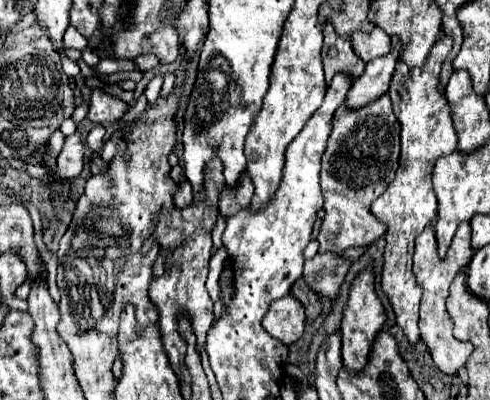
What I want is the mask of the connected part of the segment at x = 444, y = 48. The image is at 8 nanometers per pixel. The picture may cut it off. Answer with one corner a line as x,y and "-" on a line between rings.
439,39
425,61
423,67
405,71
401,63
397,63
395,75
391,83
397,83
389,97
393,101
395,117
401,123
401,157
399,169
391,185
385,189
381,197
371,203
371,213
381,221
387,223
385,233
385,253
383,253
383,273
381,273
381,289
389,297
393,313
397,317
397,325
403,329
405,337
411,345
419,341
419,299
421,287
415,283
415,275
411,271
411,257
415,237
423,233
427,225
433,223
437,217
437,199
433,195
431,185
431,171
433,163
443,157
451,155
457,149
457,135
453,135
453,121
449,119
449,103
437,95
437,75
441,71
441,63
449,53
449,39

